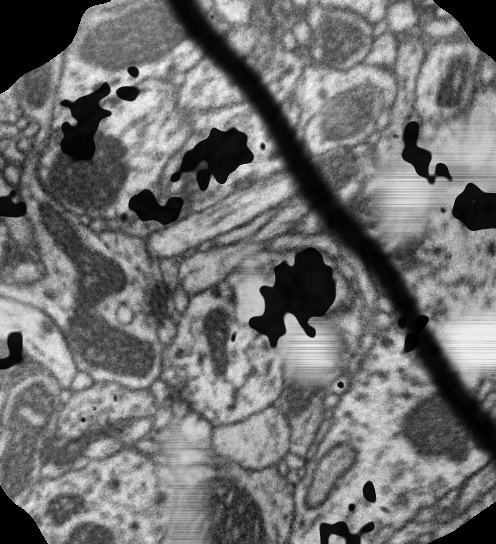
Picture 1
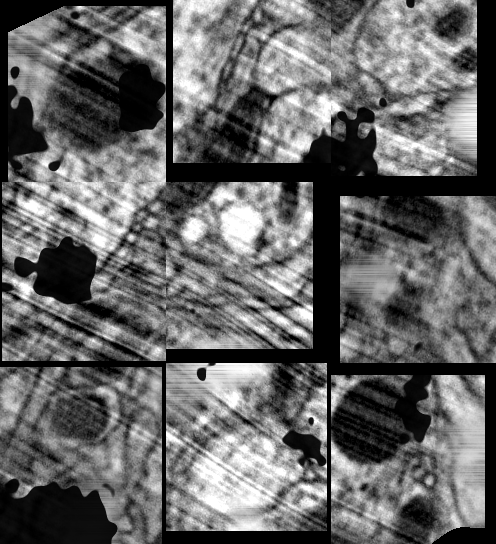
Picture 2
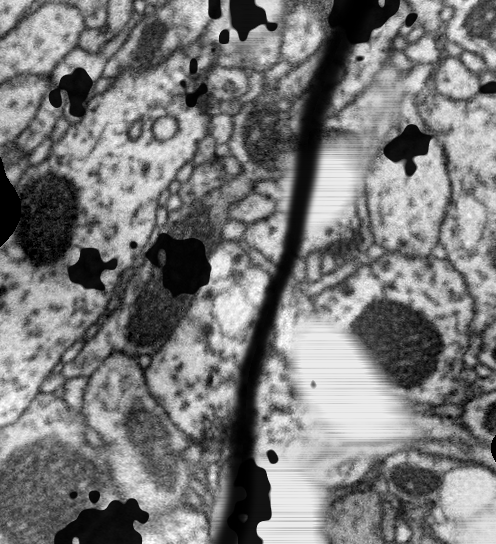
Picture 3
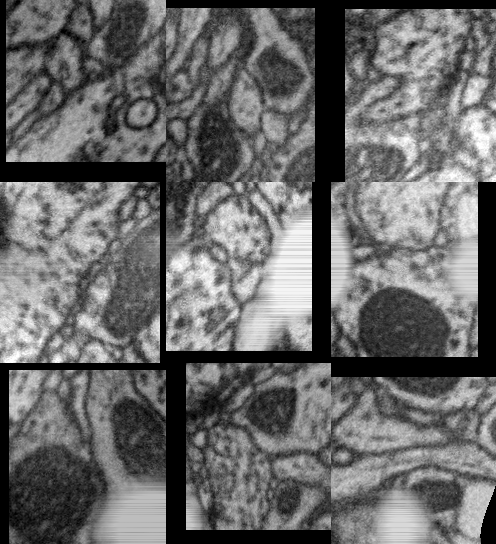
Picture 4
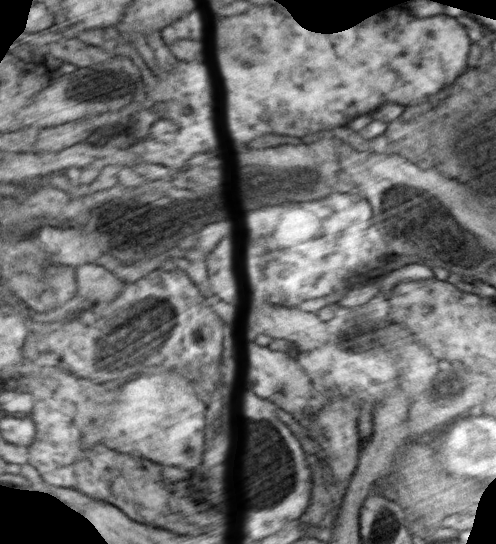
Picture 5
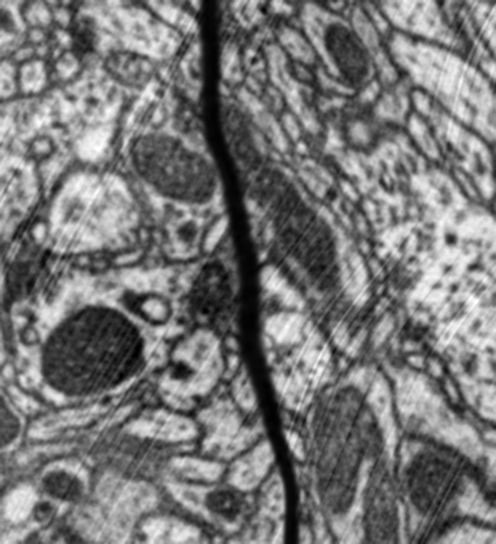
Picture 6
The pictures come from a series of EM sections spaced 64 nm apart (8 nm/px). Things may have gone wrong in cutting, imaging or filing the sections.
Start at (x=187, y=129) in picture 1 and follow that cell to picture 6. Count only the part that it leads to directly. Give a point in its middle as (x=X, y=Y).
(x=94, y=348)

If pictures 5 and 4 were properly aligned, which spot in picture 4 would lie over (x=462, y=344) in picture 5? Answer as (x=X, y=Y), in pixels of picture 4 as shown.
(x=254, y=493)

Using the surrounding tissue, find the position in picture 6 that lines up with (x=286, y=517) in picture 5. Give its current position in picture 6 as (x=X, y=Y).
(x=39, y=395)

